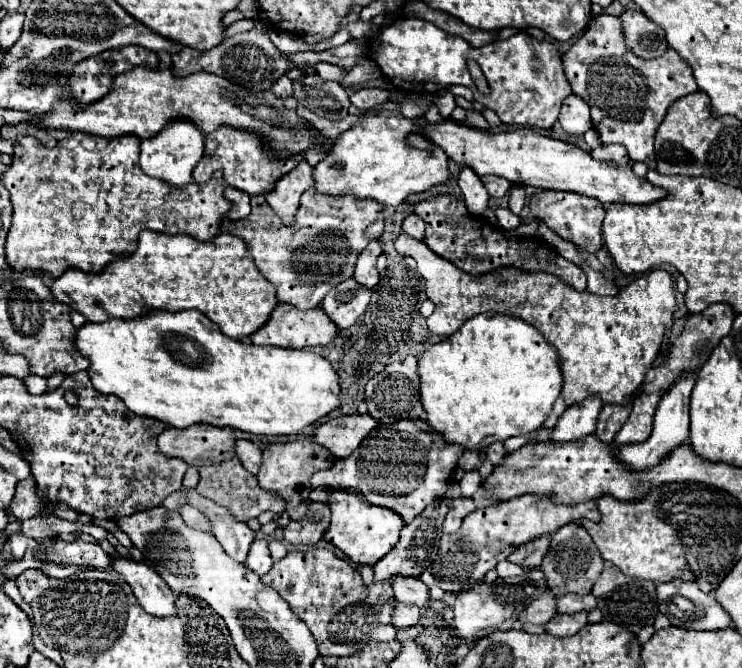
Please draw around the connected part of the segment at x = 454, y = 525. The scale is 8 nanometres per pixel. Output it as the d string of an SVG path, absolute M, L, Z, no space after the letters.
M450 497L446 499L446 503L450 503L450 511L444 519L442 533L454 533L460 529L464 517L476 509L476 505L472 499L462 499L462 497Z

